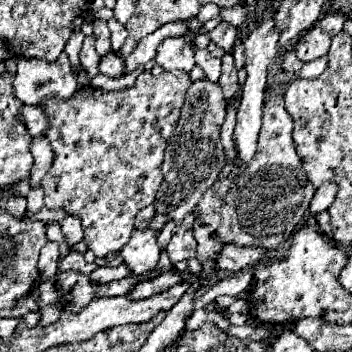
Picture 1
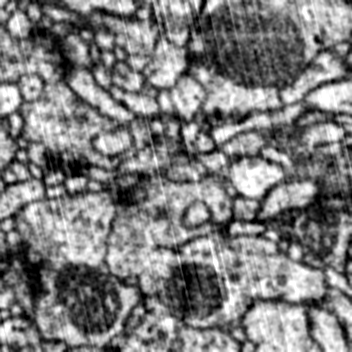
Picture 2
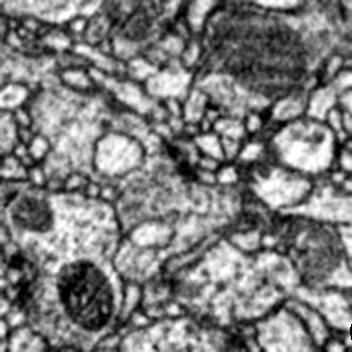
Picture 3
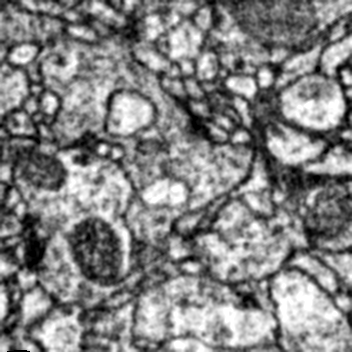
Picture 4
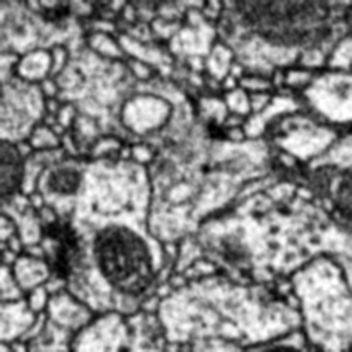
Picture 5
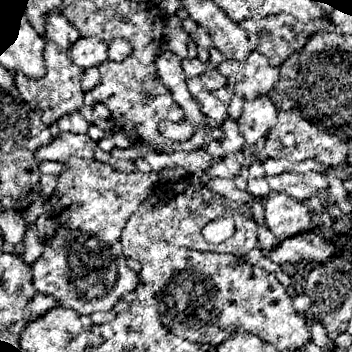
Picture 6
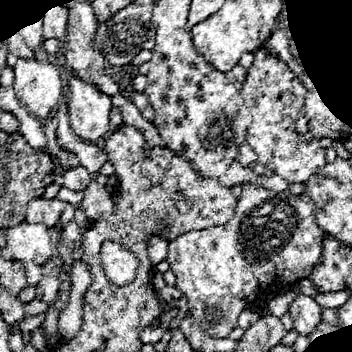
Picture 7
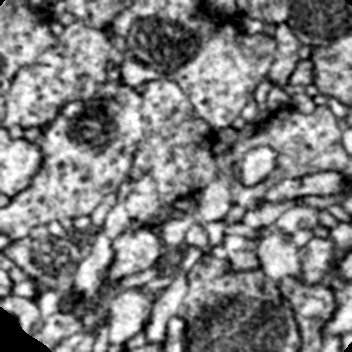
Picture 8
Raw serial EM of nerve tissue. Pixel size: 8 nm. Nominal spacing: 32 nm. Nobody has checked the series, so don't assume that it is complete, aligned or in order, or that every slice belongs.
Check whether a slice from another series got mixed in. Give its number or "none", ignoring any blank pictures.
1

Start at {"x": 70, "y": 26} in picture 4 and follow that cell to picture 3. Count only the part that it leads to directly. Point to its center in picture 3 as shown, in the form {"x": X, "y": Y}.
{"x": 78, "y": 78}

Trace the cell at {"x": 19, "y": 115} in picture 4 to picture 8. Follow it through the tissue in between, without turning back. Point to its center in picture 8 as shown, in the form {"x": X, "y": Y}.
{"x": 303, "y": 73}

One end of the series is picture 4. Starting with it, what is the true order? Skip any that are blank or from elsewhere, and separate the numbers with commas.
4, 3, 5, 7, 8, 2, 6

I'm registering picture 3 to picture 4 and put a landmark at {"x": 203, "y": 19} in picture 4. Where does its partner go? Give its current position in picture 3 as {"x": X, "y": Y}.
{"x": 192, "y": 62}

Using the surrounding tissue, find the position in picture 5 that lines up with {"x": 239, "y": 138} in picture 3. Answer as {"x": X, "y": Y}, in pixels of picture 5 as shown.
{"x": 265, "y": 93}

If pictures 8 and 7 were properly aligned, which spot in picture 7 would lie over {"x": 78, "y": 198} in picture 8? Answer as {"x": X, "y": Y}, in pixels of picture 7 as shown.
{"x": 162, "y": 87}

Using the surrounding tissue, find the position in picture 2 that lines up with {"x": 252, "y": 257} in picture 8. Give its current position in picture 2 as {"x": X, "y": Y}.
{"x": 183, "y": 87}

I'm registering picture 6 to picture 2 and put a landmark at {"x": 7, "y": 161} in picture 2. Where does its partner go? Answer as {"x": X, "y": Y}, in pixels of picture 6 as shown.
{"x": 68, "y": 108}

